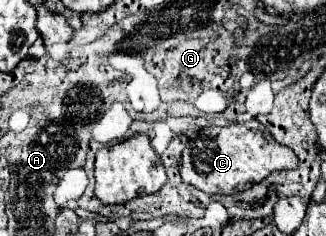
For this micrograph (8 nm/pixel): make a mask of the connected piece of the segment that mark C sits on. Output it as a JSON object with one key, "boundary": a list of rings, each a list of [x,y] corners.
{"boundary":[[[258,120],[232,122],[224,126],[206,126],[190,138],[182,150],[182,180],[206,194],[236,194],[258,184],[276,170],[292,170],[298,158],[292,150],[270,138]]]}

